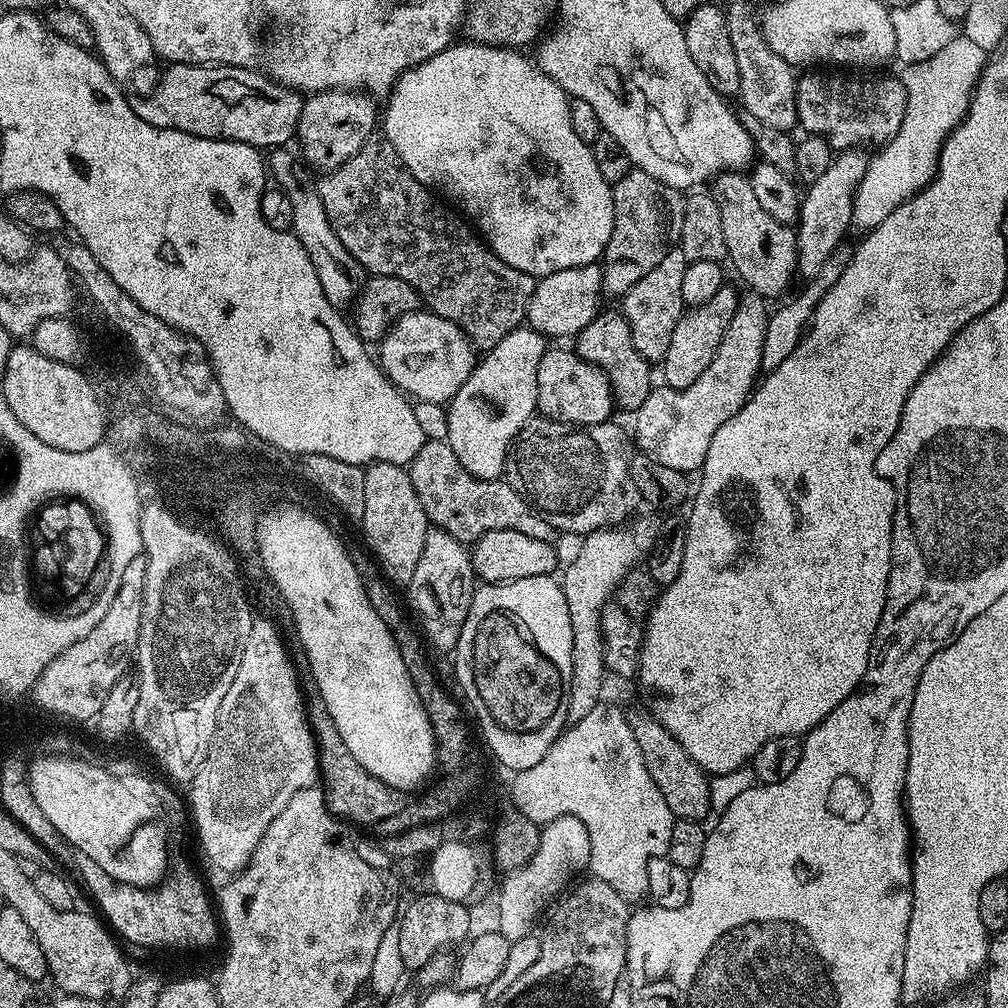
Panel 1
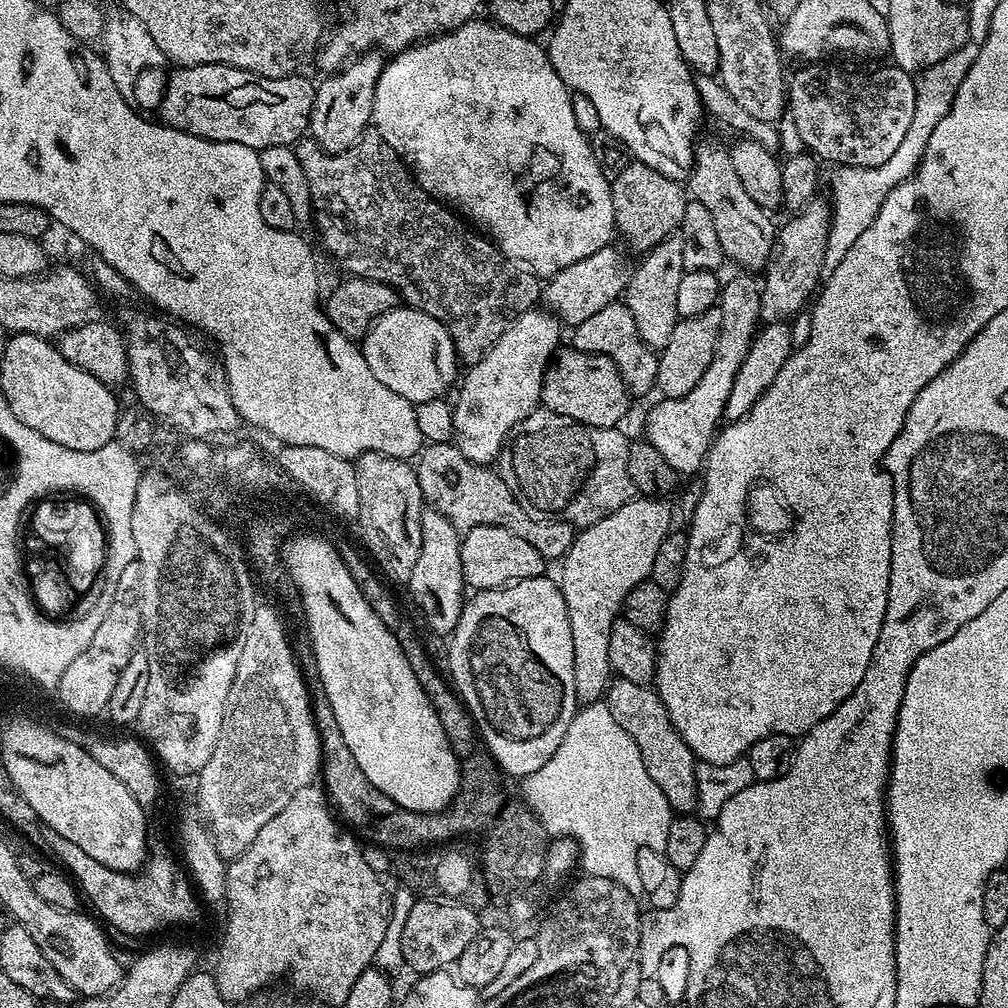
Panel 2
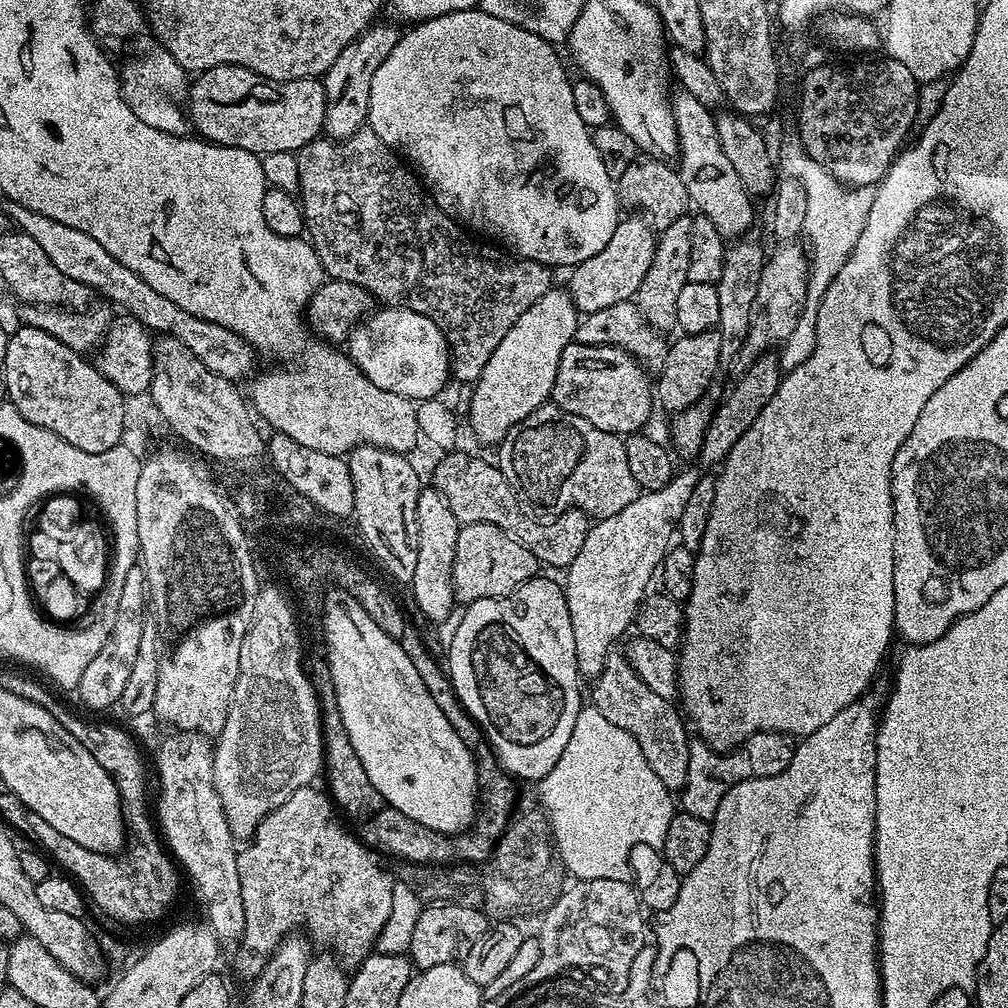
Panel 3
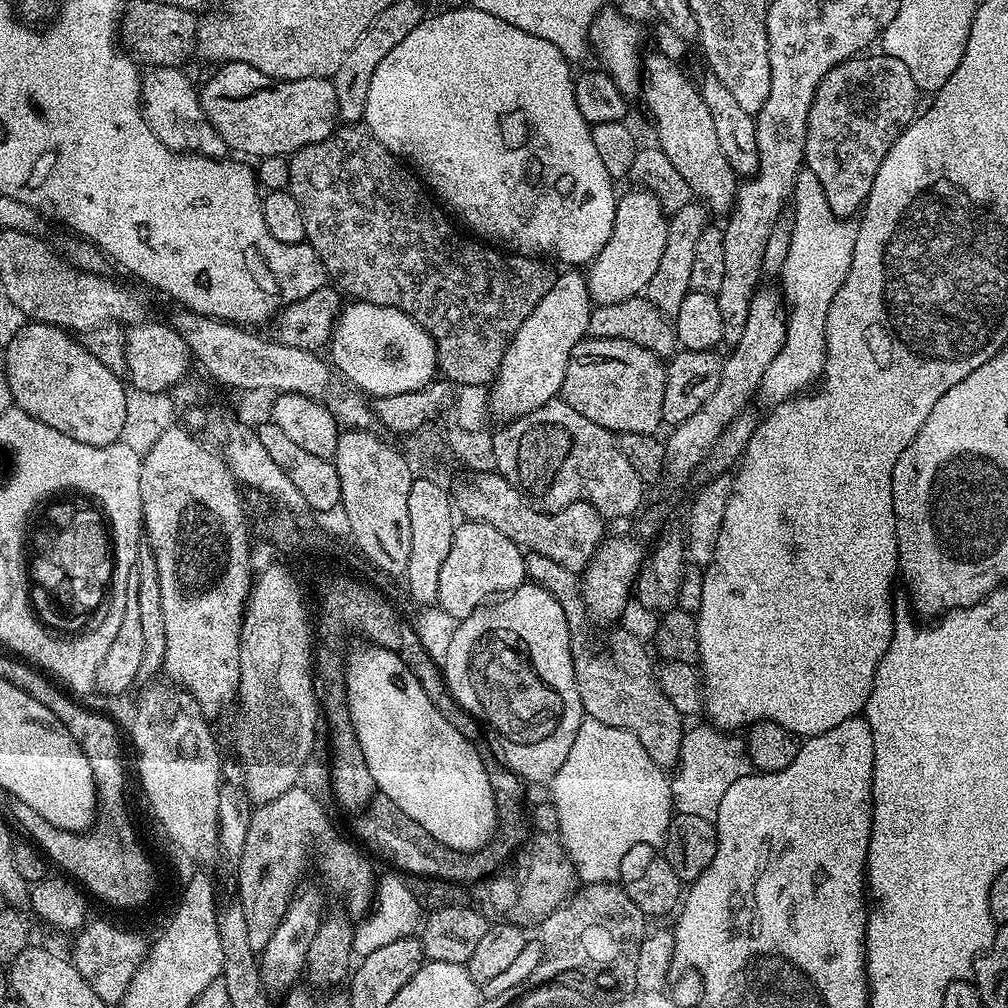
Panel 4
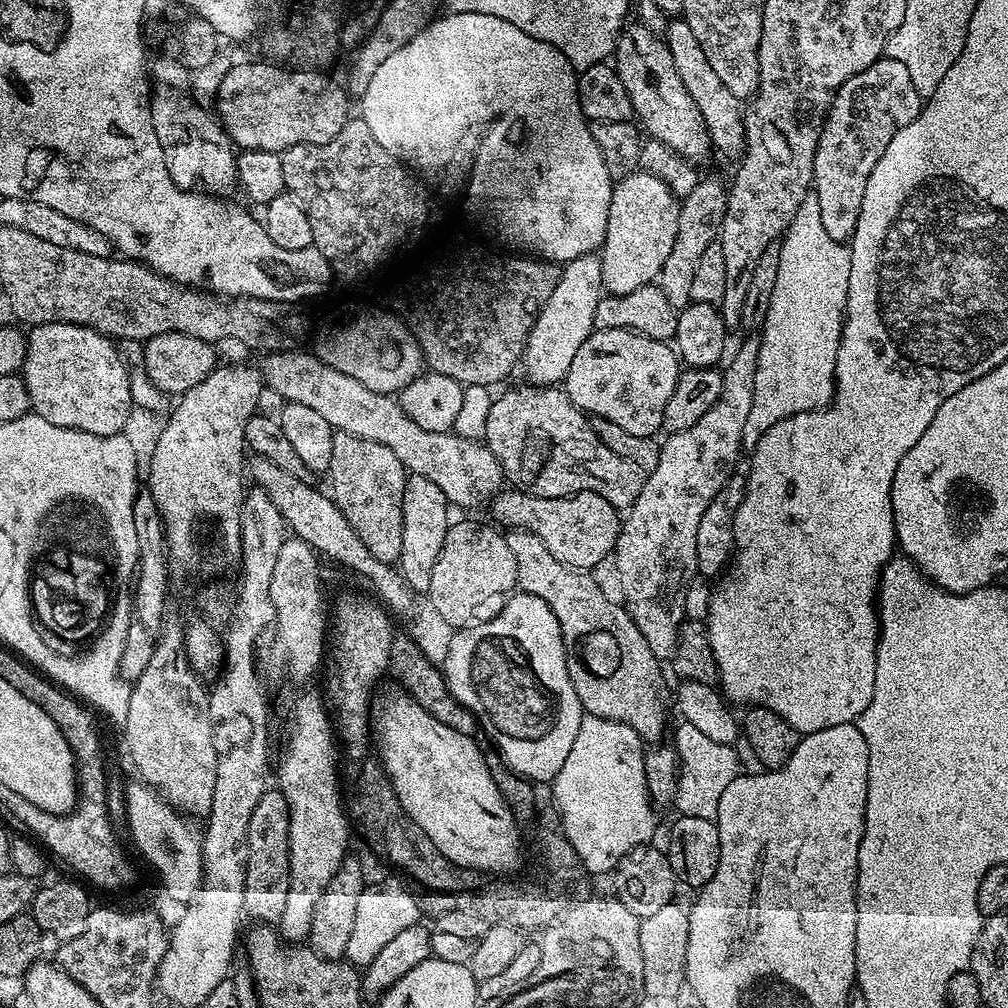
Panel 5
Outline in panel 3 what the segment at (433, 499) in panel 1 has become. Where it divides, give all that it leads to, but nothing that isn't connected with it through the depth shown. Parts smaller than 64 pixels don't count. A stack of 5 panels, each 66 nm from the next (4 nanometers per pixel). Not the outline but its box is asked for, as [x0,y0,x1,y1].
[434,450,590,570]

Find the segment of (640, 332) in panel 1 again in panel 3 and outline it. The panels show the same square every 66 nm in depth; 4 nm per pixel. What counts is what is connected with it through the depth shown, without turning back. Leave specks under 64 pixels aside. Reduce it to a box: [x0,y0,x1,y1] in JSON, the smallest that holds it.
[634,214,693,334]

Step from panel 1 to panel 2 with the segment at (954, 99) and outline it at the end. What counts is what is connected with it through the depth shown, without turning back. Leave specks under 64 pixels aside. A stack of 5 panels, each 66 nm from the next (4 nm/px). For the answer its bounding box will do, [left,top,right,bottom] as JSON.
[825,43,977,266]

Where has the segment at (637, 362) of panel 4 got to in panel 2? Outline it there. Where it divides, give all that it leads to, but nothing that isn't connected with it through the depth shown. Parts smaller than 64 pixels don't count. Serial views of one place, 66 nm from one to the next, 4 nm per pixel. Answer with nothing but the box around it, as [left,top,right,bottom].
[540,346,630,428]

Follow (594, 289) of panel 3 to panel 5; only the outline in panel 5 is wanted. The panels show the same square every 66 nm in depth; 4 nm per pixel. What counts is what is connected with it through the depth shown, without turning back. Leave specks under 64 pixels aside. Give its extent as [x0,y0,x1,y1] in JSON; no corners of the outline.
[598,170,680,295]

